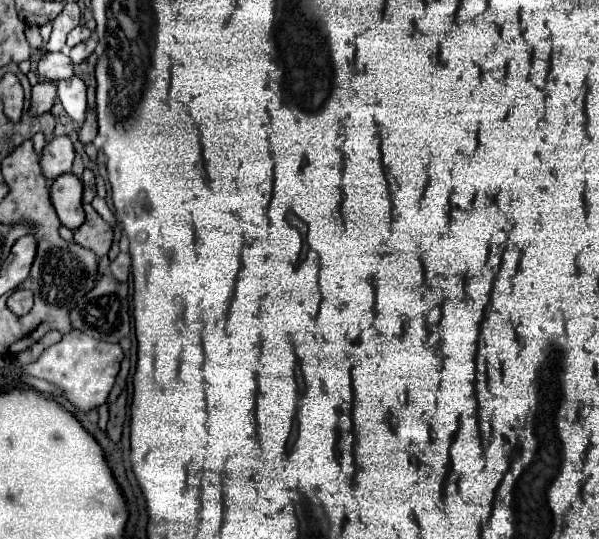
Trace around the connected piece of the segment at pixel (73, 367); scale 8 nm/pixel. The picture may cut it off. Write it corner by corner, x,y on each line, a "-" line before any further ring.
81,330
65,332
61,342
49,346
37,362
25,364
21,368
23,374
43,378
63,390
63,396
81,412
89,412
107,402
107,396
115,384
115,376
119,372
119,364
123,360
123,350
119,344
109,344
103,340
89,338

